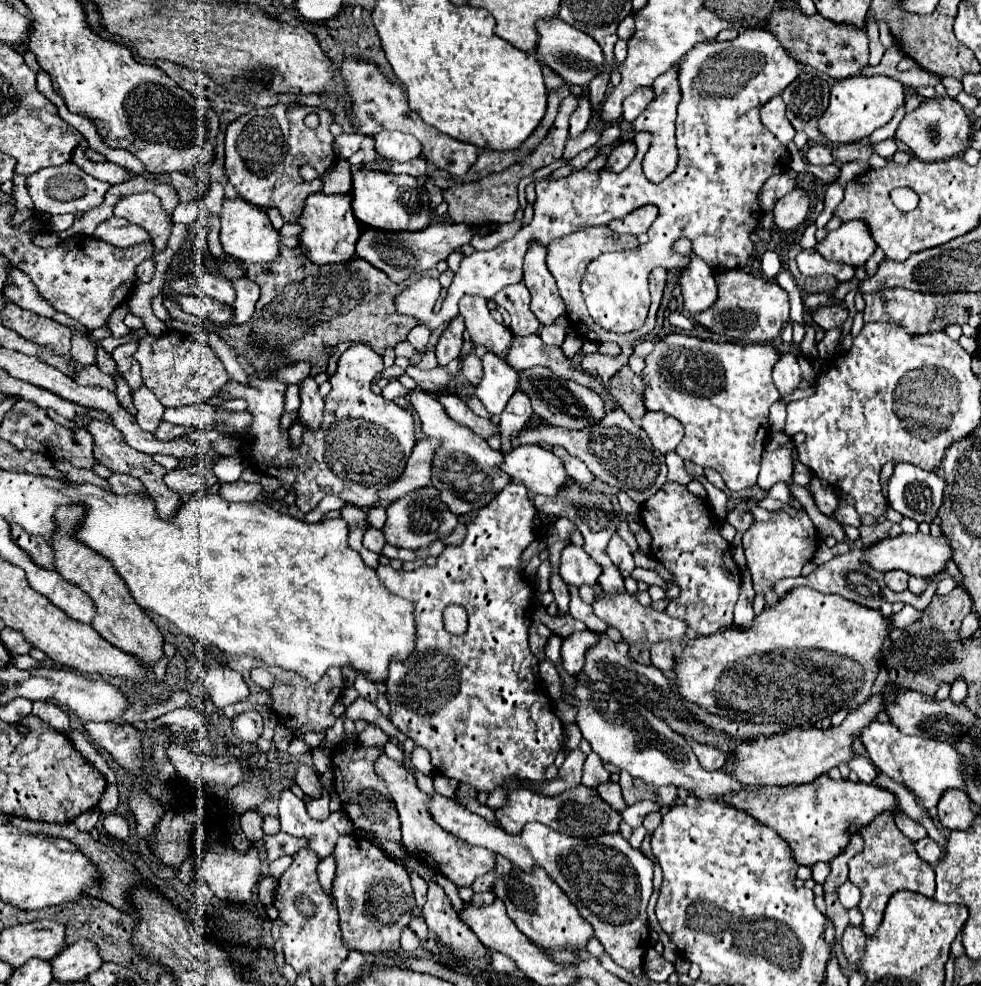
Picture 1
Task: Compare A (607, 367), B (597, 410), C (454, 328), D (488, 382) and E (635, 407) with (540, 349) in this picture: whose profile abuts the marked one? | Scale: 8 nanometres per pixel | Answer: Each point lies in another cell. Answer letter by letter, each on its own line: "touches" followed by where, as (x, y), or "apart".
A: touches (602, 382)
B: touches (566, 379)
C: apart
D: touches (511, 366)
E: touches (613, 395)

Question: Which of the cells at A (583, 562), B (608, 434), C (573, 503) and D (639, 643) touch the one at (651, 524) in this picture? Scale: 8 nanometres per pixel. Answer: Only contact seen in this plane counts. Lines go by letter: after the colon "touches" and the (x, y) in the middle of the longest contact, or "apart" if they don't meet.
A: apart
B: touches (654, 494)
C: apart
D: touches (677, 617)

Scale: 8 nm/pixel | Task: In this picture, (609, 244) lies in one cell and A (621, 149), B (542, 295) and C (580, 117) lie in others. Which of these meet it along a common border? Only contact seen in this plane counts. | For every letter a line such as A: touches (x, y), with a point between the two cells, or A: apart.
A: apart
B: touches (555, 281)
C: apart

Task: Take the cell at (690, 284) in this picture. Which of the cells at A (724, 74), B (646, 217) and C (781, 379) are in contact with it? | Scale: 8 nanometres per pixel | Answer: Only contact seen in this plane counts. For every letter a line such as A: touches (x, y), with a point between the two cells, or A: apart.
A: touches (704, 261)
B: apart
C: apart

